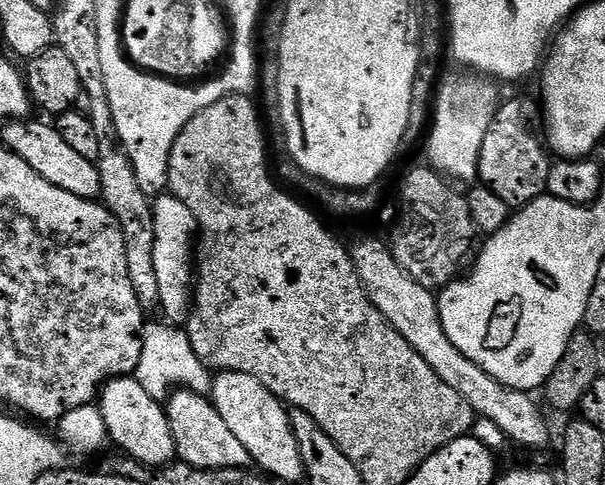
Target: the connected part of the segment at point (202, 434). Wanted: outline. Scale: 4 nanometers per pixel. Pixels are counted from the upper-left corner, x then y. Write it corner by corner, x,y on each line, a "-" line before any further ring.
176,388
170,393
164,408
168,415
168,427
172,427
172,439
177,460
183,465
201,469
245,469
254,465
248,447
236,439
236,434
220,419
213,400
192,392
190,389

